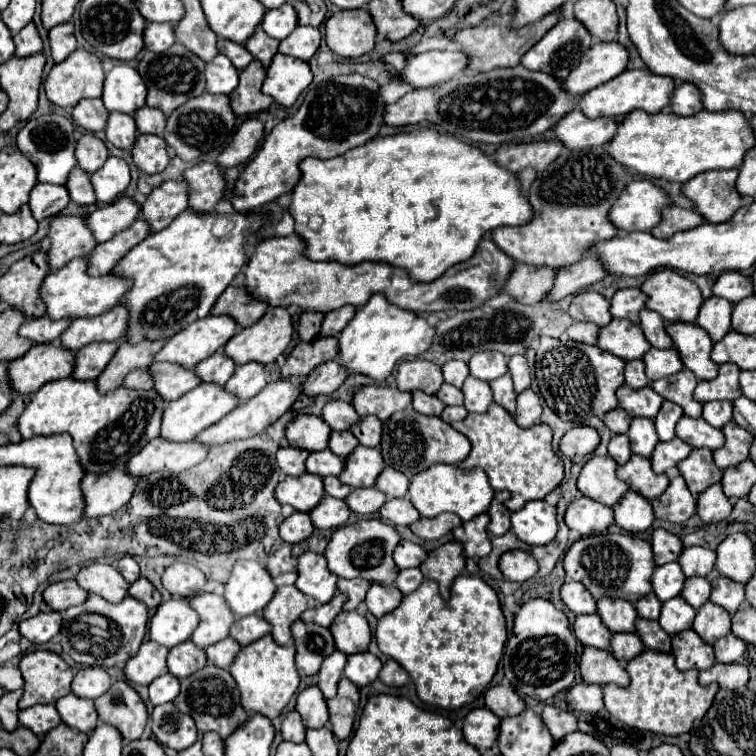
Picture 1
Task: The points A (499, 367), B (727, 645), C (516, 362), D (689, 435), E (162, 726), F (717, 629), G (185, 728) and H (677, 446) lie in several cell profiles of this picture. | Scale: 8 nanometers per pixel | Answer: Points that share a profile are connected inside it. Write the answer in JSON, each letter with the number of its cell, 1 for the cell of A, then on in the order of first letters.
{"A":1,"B":2,"C":3,"D":4,"E":5,"F":6,"G":5,"H":7}

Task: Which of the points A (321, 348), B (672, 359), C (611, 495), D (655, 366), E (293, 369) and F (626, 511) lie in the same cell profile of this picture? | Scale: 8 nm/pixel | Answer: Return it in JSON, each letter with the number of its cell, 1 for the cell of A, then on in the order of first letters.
{"A":1,"B":2,"C":3,"D":2,"E":1,"F":4}

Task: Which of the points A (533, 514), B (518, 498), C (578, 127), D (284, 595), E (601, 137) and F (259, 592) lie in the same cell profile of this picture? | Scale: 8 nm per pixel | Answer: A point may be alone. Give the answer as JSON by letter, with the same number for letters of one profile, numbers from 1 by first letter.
{"A":1,"B":2,"C":3,"D":4,"E":3,"F":5}

